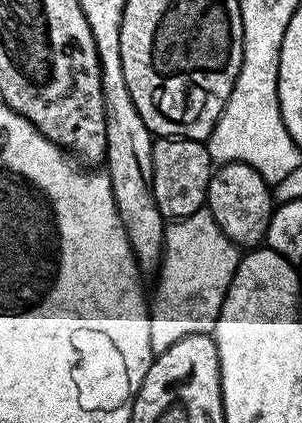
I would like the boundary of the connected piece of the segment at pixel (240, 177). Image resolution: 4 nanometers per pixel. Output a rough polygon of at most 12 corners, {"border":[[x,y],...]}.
{"border":[[226,163],[207,208],[241,249],[266,242],[275,210],[255,169]]}

